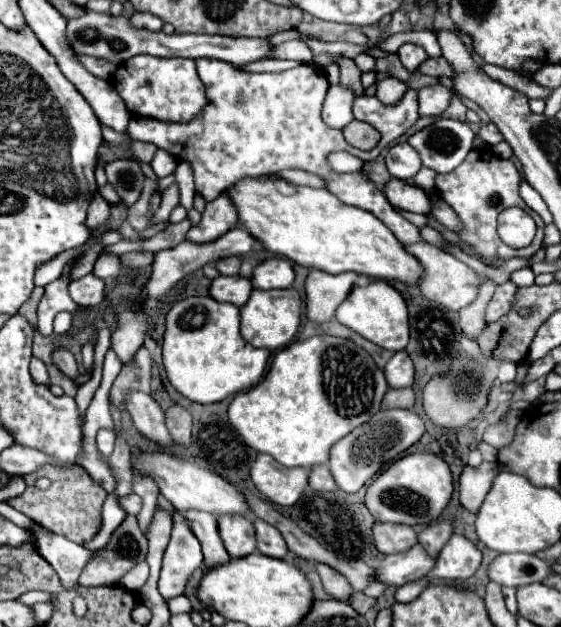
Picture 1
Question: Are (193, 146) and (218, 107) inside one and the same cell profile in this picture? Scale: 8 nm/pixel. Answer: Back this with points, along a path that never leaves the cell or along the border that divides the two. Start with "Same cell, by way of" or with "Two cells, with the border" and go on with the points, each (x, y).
Same cell, by way of (199, 143)

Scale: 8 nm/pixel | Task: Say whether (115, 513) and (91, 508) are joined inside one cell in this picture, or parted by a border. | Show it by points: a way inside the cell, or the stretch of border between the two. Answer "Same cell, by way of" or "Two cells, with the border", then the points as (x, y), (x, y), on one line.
Two cells, with the border (83, 545), (84, 543), (91, 541), (99, 531), (102, 523), (102, 506), (109, 494)

